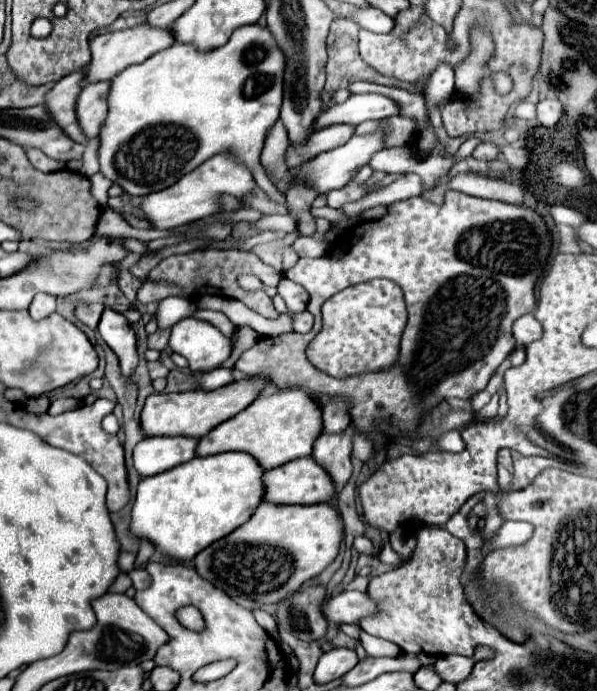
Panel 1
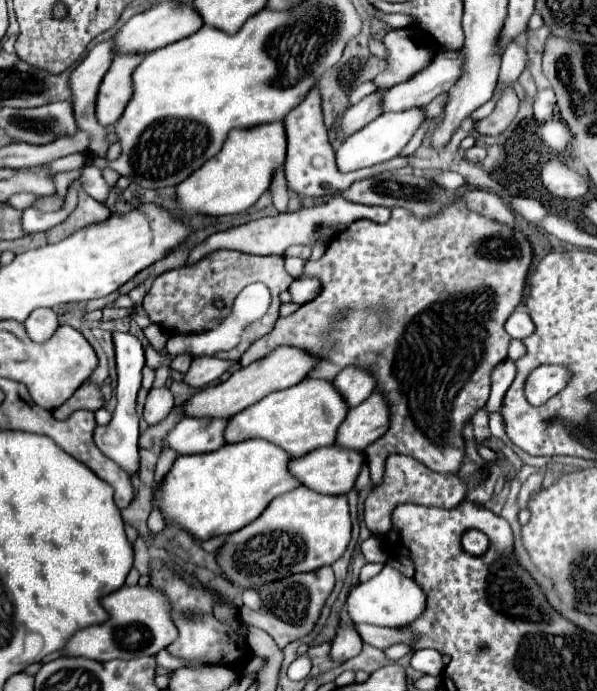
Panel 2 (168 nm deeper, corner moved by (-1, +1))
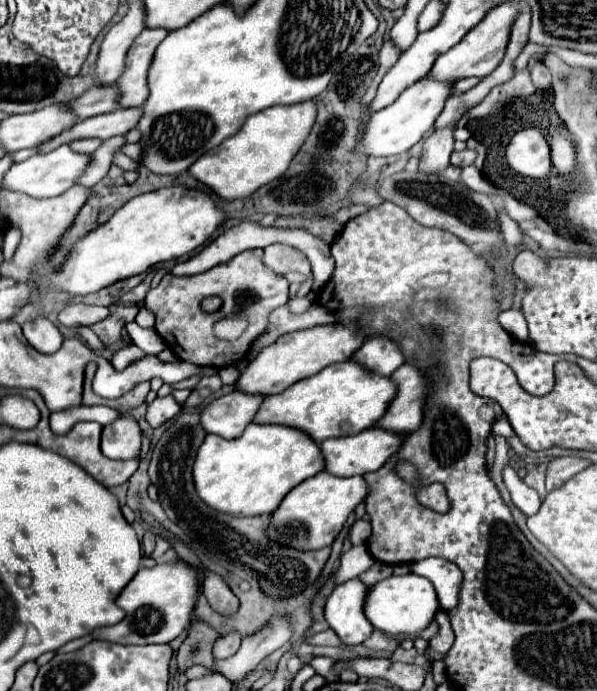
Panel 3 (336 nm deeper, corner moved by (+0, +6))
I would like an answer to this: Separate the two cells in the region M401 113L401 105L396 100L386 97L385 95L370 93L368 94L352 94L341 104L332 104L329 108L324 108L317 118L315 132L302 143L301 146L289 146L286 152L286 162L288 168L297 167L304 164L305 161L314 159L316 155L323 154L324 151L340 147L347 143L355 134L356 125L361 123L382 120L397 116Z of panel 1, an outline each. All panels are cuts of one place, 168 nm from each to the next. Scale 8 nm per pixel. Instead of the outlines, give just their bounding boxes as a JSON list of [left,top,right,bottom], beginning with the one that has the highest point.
[[316,93,401,130],[286,123,356,168]]

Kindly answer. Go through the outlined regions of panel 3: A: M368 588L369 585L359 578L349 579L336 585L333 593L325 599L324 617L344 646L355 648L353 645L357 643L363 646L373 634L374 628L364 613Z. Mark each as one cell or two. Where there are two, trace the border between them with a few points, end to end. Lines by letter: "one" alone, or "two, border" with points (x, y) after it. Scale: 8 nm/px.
A: one

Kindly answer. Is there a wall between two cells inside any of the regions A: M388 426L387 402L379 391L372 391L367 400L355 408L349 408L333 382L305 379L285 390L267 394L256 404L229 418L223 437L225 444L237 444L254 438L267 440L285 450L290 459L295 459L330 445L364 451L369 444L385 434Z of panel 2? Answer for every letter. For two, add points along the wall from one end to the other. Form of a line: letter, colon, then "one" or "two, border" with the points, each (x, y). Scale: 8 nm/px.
A: two, border (349, 408), (345, 418), (336, 430), (333, 444)

